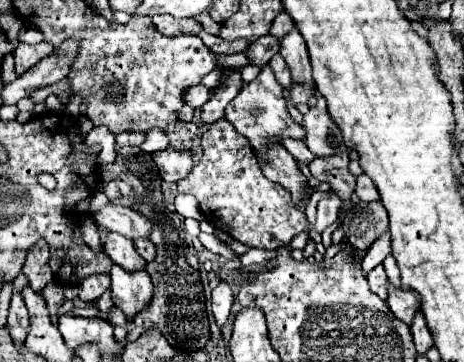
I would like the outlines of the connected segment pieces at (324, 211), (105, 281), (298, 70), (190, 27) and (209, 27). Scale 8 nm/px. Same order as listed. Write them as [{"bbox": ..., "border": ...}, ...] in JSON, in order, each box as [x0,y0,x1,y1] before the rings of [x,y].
[{"bbox":[316,193,342,233],"border":[[[332,193],[330,197],[324,197],[318,201],[318,217],[316,217],[316,229],[322,233],[328,225],[332,225],[338,219],[342,207],[342,199]]]},{"bbox":[80,275,110,303],"border":[[[92,275],[80,283],[80,299],[84,303],[98,301],[104,291],[110,291],[110,277],[108,275]]]},{"bbox":[282,29,314,85],"border":[[[294,29],[292,33],[288,33],[284,37],[284,45],[282,45],[282,57],[292,73],[292,79],[300,85],[314,85],[312,83],[312,67],[310,67],[310,57],[308,57],[308,49],[306,43],[300,35],[298,29]]]},{"bbox":[152,15,202,37],"border":[[[156,15],[152,17],[156,29],[168,37],[180,35],[180,33],[192,33],[198,35],[202,31],[202,27],[194,21],[194,19],[174,19],[170,15]]]},{"bbox":[194,13,220,35],"border":[[[200,13],[200,15],[198,15],[198,17],[194,17],[194,19],[196,19],[196,21],[198,21],[198,23],[200,23],[200,25],[202,25],[202,27],[208,31],[208,33],[218,35],[220,25],[218,25],[218,23],[216,23],[216,21],[214,21],[214,19],[208,15],[208,13]]]}]

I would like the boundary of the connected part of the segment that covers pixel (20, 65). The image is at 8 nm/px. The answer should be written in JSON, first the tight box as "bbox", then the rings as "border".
{"bbox":[14,41,52,75],"border":[[[42,41],[38,45],[26,45],[26,43],[18,43],[16,51],[14,51],[14,59],[16,59],[16,75],[26,73],[30,67],[34,67],[42,57],[48,57],[52,53],[52,45]]]}

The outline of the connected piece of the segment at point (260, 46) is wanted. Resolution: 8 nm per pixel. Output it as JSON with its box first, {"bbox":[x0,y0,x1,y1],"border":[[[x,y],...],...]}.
{"bbox":[246,35,280,67],"border":[[[266,35],[266,37],[260,37],[258,41],[254,41],[254,43],[246,49],[246,55],[250,57],[250,61],[252,61],[254,65],[264,67],[264,65],[270,61],[270,57],[276,55],[278,51],[280,51],[280,39],[274,39],[274,37]]]}

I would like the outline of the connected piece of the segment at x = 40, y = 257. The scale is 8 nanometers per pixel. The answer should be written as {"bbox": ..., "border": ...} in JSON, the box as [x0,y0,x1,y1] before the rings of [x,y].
{"bbox":[24,239,52,291],"border":[[[44,239],[36,241],[32,245],[32,249],[26,255],[26,263],[24,263],[24,275],[28,277],[30,285],[36,291],[42,291],[45,286],[52,281],[52,271],[50,271],[50,251],[48,251],[48,243]]]}

